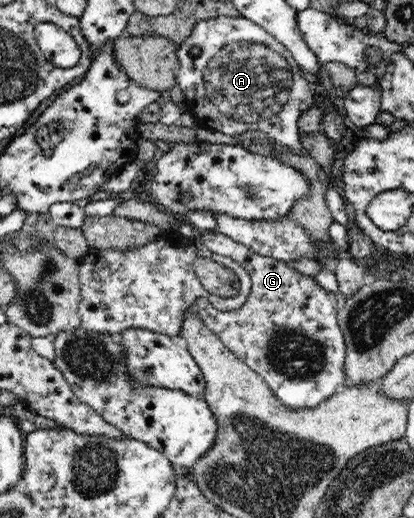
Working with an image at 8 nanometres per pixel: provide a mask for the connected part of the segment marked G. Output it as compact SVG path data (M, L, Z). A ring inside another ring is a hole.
M202 230L200 239L214 253L230 257L239 263L250 273L251 277L250 296L246 304L240 308L220 312L210 306L206 297L198 297L193 304L192 310L215 335L220 337L226 348L256 374L262 375L274 395L294 410L316 407L347 385L346 343L338 322L341 301L338 300L337 295L322 290L313 277L300 273L282 260L260 255L218 231Z

